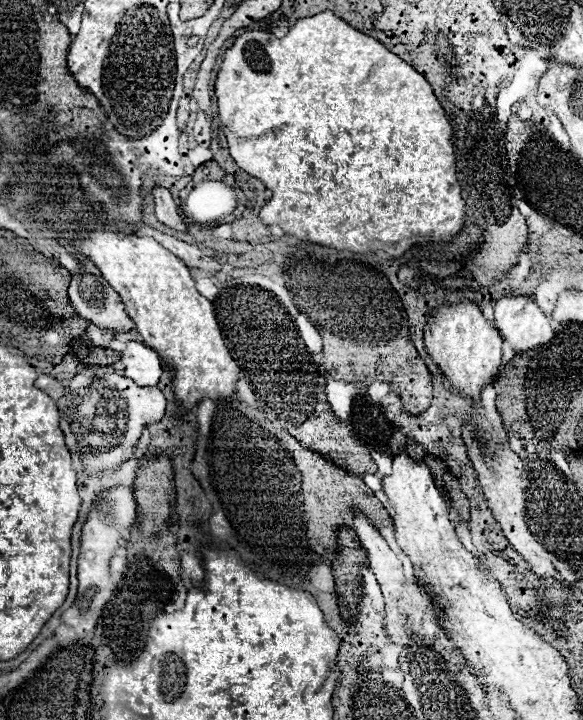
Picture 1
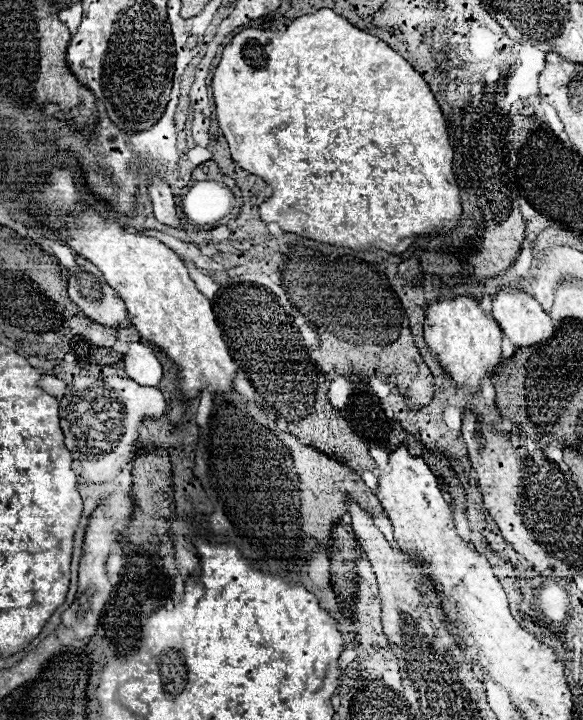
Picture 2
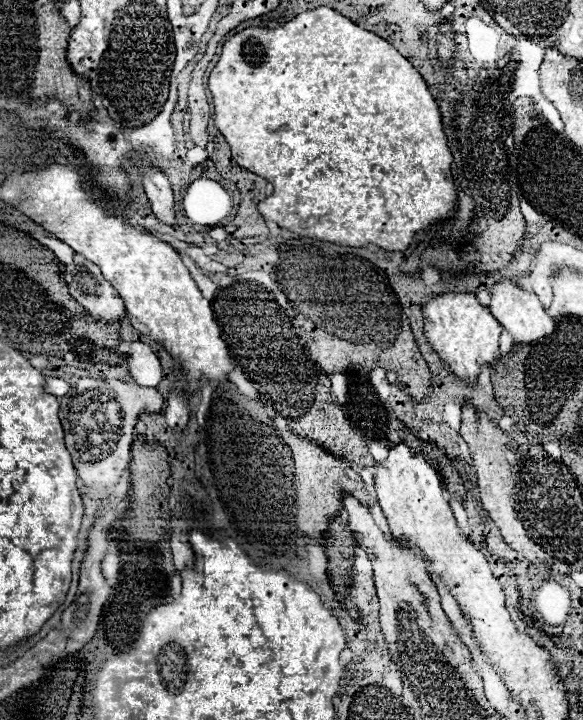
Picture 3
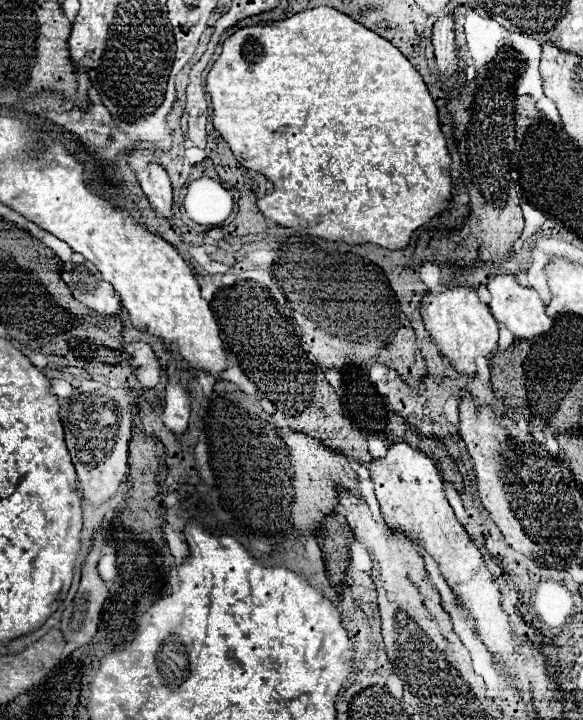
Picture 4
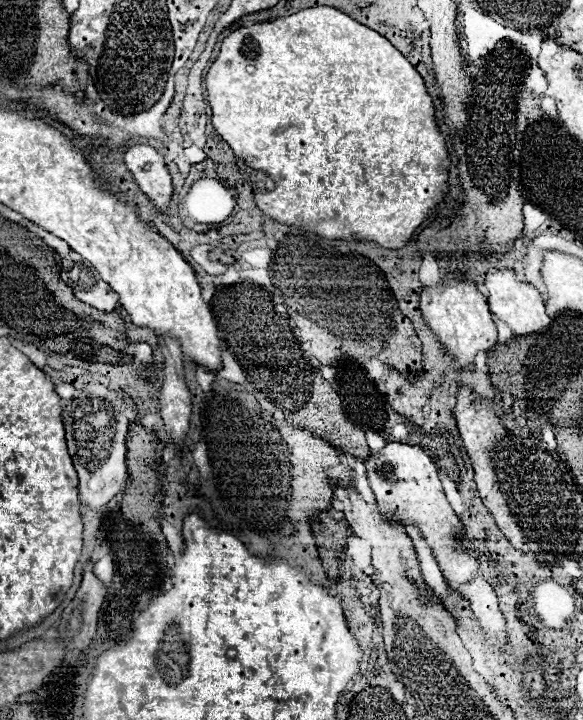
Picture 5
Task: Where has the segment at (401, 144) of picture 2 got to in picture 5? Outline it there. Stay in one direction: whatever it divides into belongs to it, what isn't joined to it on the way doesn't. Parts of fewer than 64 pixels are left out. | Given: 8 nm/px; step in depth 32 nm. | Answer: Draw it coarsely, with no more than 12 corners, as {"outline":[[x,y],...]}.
{"outline":[[332,6],[238,28],[212,124],[268,218],[402,248],[448,194],[414,66]]}

